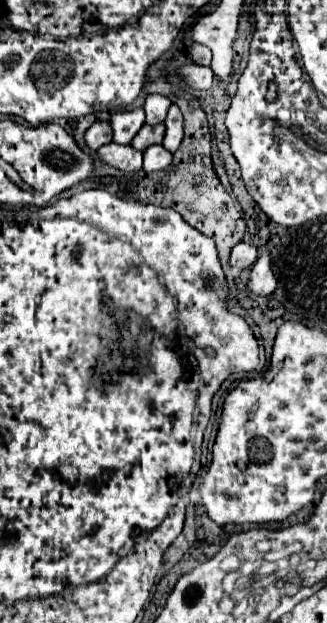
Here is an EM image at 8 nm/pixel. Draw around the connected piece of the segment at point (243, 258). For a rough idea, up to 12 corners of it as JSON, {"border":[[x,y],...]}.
{"border":[[240,242],[230,254],[230,264],[250,268],[256,262],[256,246]]}

